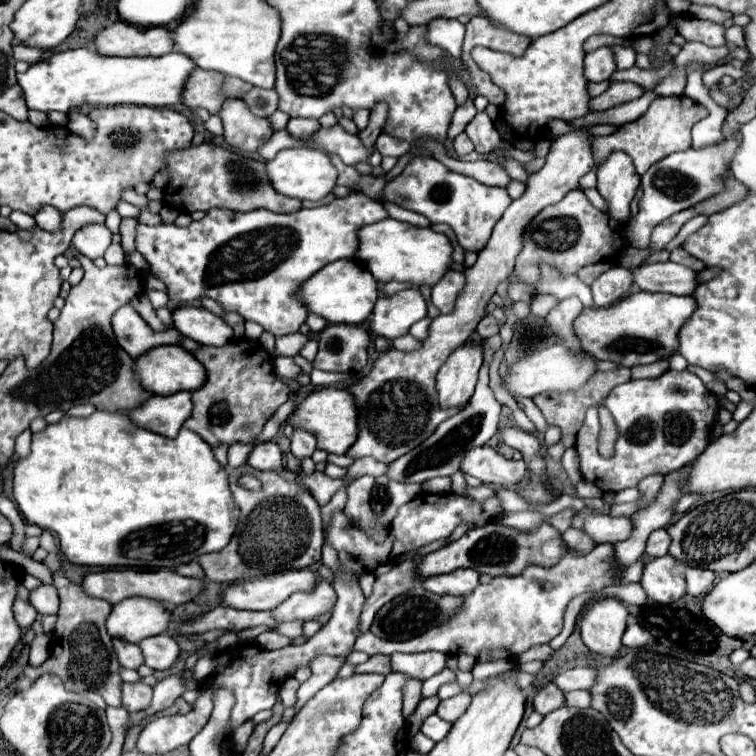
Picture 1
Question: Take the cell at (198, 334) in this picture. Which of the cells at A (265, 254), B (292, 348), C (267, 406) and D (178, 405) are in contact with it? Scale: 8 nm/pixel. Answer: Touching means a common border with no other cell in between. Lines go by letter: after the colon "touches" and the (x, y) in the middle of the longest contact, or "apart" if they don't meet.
A: touches (187, 304)
B: apart
C: touches (217, 346)
D: apart

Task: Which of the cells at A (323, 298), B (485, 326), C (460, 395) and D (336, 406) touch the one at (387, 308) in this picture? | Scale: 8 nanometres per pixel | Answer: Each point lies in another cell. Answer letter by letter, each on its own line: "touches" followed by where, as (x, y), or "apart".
A: touches (373, 308)
B: apart
C: apart
D: apart

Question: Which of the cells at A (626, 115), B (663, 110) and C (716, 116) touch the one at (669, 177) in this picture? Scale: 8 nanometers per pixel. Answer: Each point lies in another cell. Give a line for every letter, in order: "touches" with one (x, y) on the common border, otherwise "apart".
A: apart
B: touches (665, 157)
C: touches (707, 146)

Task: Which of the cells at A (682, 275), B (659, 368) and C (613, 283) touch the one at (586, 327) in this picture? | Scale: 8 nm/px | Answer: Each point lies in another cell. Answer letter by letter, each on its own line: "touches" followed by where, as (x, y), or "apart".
A: touches (666, 294)
B: touches (650, 363)
C: touches (612, 304)

